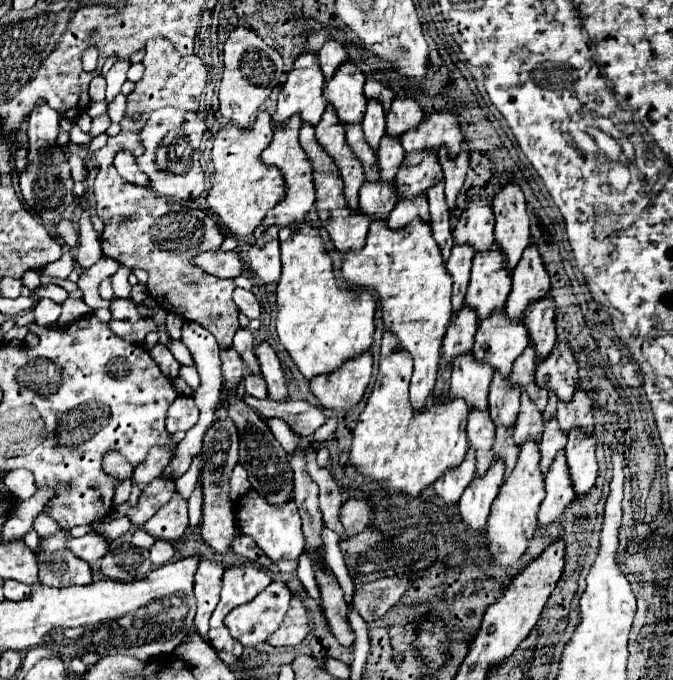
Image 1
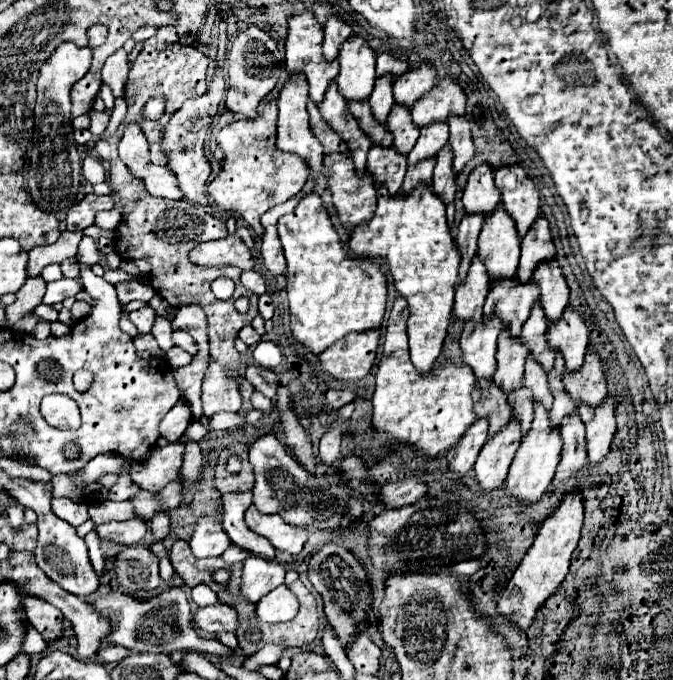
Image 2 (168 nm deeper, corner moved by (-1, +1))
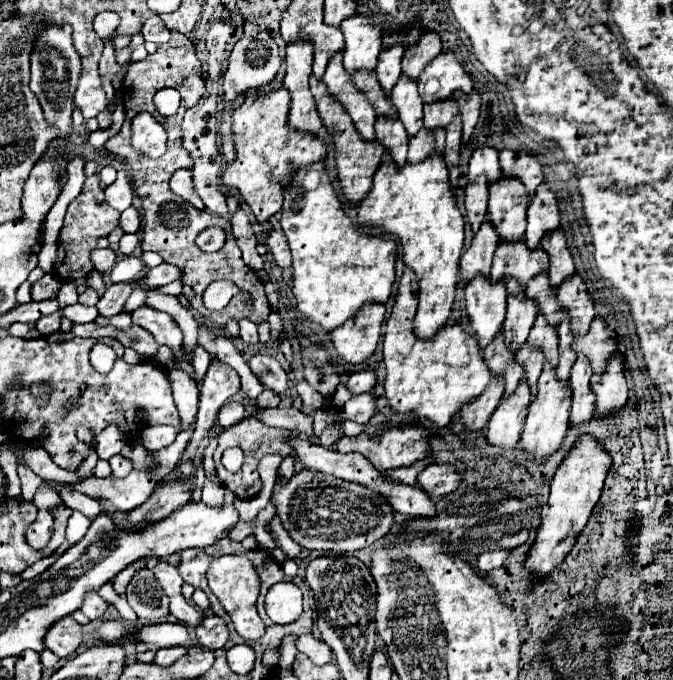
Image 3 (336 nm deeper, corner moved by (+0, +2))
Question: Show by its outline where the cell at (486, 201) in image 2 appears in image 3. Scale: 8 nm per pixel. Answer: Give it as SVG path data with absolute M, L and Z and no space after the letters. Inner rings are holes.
M480 147L474 149L472 157L470 157L470 169L468 169L468 179L484 175L488 179L496 179L502 175L500 169L500 159L498 159L498 151L492 147Z

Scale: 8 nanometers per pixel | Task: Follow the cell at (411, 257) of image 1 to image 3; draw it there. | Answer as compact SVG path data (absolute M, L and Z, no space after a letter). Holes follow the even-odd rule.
M432 151L422 163L406 163L404 167L396 167L394 159L384 155L370 193L358 205L358 223L378 227L402 241L404 265L412 267L420 281L414 333L422 339L432 337L450 317L458 285L458 261L464 247L464 217L456 207L456 195L442 153Z

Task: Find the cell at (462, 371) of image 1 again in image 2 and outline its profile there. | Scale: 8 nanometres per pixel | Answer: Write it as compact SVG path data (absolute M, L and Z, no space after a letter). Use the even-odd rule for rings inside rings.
M479 322L477 326L467 324L459 346L461 346L461 360L467 364L475 378L493 378L497 370L495 352L497 352L497 336L501 332L501 322Z

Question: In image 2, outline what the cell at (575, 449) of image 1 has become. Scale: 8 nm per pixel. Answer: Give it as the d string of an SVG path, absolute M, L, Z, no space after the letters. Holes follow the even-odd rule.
M607 396L607 400L597 406L579 406L579 418L585 424L585 440L587 440L587 460L591 466L599 464L601 458L609 452L611 438L615 434L615 414L613 414L613 398Z

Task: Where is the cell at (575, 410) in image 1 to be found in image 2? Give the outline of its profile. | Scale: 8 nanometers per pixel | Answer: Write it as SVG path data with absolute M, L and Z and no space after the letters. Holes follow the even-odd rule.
M593 350L587 352L585 364L581 366L581 370L577 370L577 374L563 376L563 384L575 404L587 404L595 408L607 396L607 380L603 376L601 360L595 356Z

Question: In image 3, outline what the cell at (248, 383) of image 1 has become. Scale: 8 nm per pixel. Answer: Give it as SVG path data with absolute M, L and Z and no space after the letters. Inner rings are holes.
M254 355L248 361L248 365L250 365L252 373L260 379L260 383L266 389L272 389L278 395L282 395L288 389L288 375L274 357L270 357L270 355Z

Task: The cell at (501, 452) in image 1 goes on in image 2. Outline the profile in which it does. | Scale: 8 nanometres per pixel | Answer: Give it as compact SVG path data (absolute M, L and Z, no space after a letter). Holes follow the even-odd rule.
M525 388L517 390L517 394L509 396L509 404L511 404L511 416L521 422L521 432L525 436L533 420L533 402L529 398L529 390Z

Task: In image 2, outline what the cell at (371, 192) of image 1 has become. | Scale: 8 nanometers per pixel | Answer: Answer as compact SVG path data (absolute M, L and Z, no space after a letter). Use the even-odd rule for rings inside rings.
M371 146L367 174L373 178L375 186L385 186L391 196L397 194L401 190L405 170L405 158L401 158L401 154L393 154L393 148L377 150L377 146Z

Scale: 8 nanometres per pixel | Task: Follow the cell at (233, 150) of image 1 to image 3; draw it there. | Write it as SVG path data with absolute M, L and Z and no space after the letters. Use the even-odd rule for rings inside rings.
M280 87L264 95L248 95L246 101L234 111L234 143L238 149L236 161L226 169L222 181L228 187L236 187L242 199L250 205L260 225L266 225L272 215L282 209L282 191L292 181L294 171L304 165L312 165L328 153L328 145L314 133L288 129L290 93Z

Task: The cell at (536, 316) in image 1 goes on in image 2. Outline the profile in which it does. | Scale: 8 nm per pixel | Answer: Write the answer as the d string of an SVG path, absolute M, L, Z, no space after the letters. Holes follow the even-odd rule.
M549 260L545 266L539 266L537 274L533 274L531 280L539 286L539 302L543 306L547 322L557 322L563 316L569 298L569 288L565 284L561 268L557 266L557 260Z

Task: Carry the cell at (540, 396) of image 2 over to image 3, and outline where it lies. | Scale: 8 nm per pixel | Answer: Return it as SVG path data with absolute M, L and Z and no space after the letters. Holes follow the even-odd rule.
M538 313L538 317L536 317L536 323L534 323L532 331L530 331L528 343L540 347L540 349L544 351L546 361L552 361L552 365L558 363L558 333L556 333L556 329L544 319L542 313Z

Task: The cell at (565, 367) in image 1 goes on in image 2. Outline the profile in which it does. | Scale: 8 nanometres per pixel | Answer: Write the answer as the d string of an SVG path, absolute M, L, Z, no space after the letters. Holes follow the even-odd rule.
M567 306L565 314L561 316L561 322L555 322L553 326L549 326L547 342L551 348L563 354L565 372L577 372L583 366L583 360L587 354L589 330L581 320L581 316L573 312L571 306Z

